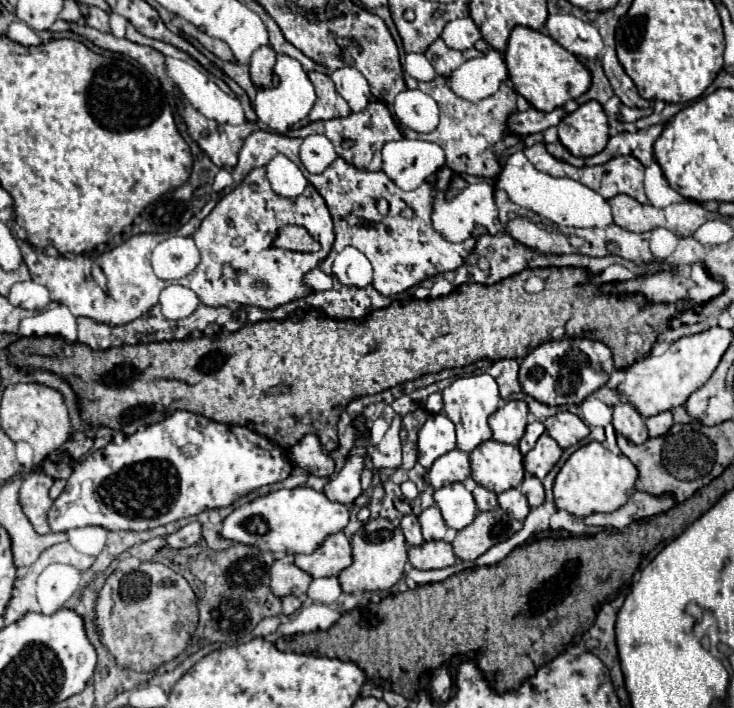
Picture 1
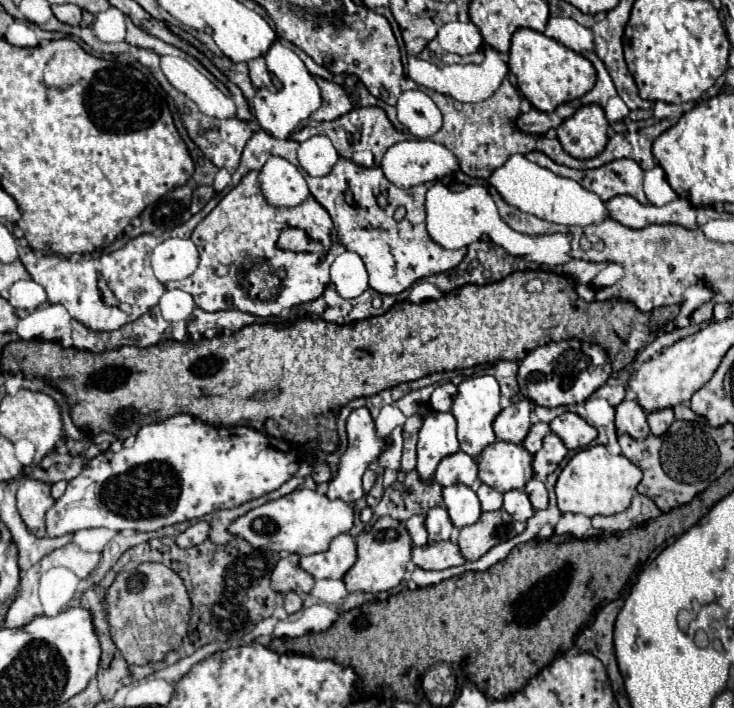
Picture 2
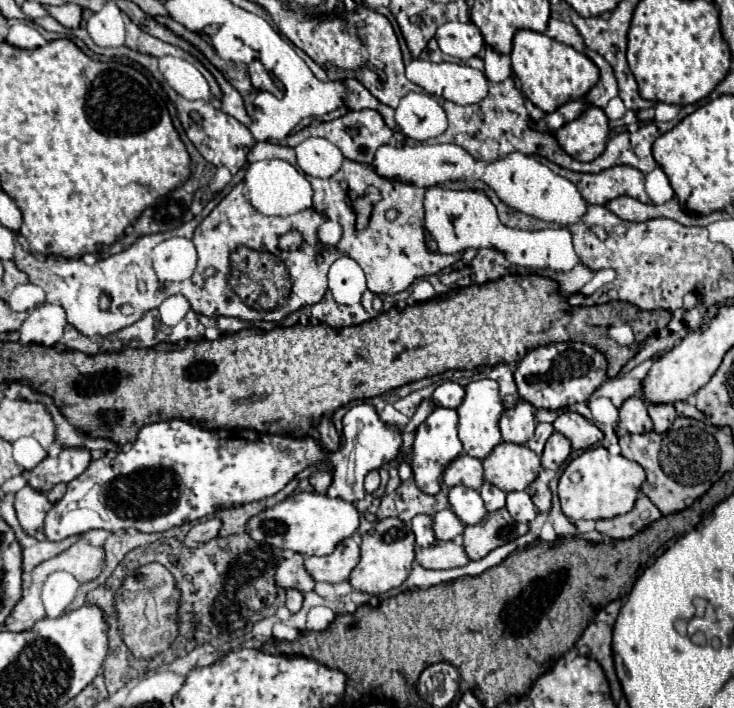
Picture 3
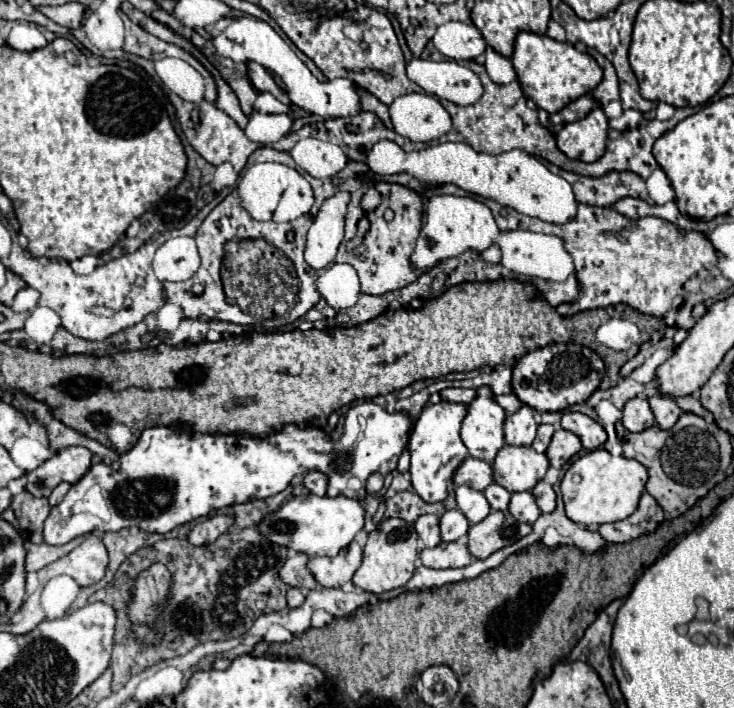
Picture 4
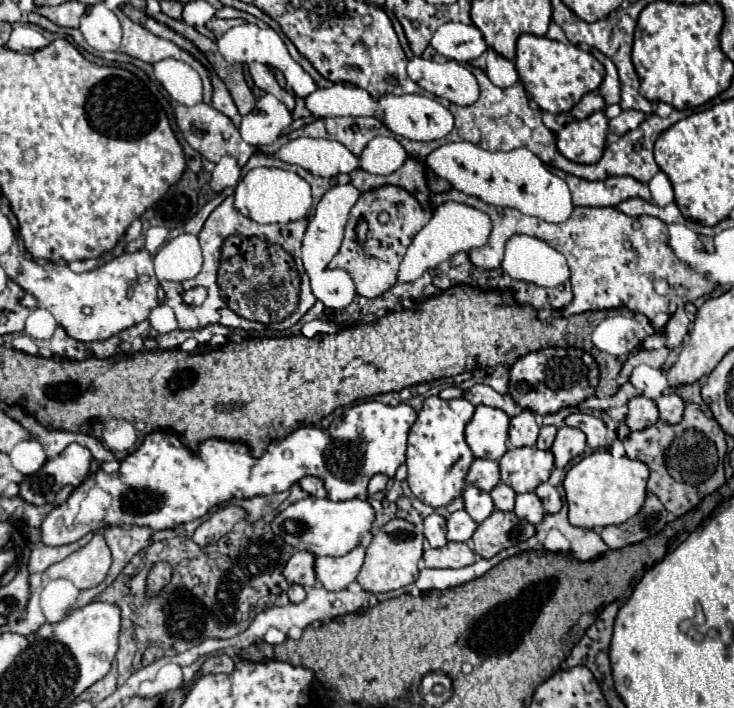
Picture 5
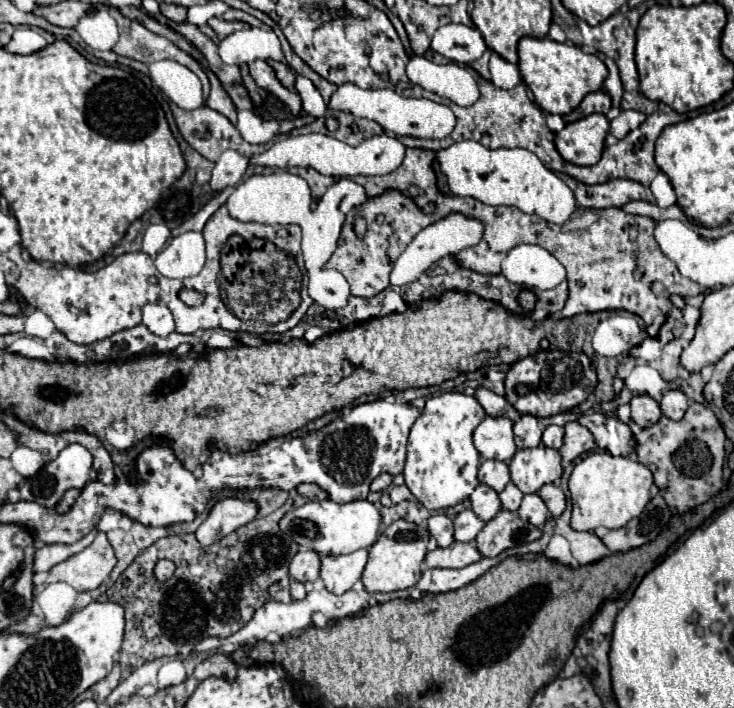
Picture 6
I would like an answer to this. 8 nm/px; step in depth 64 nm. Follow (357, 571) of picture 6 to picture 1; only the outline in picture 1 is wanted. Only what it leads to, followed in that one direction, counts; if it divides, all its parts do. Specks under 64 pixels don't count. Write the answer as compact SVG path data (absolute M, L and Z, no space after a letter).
M344 532L328 536L328 540L312 554L296 556L296 566L308 572L312 578L338 576L352 564L352 542Z

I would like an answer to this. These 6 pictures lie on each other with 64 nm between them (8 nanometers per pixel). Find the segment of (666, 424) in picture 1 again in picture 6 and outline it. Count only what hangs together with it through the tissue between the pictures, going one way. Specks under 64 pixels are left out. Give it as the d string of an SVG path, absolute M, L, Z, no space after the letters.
M668 390L660 400L662 414L672 420L680 420L684 416L684 412L688 410L688 404L690 402L682 390Z

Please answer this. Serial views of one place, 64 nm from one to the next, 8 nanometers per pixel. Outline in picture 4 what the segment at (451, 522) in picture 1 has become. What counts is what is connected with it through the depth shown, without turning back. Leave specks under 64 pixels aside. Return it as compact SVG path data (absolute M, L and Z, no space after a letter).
M468 486L456 488L456 502L458 502L458 508L464 512L464 516L470 520L470 524L482 522L492 510L486 496Z

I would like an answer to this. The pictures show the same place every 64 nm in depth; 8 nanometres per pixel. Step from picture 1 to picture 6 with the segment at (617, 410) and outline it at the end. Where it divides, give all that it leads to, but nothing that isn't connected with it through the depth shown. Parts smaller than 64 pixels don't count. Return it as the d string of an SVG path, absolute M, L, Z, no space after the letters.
M642 394L642 396L634 396L630 400L630 408L632 408L632 420L640 426L640 428L646 428L646 426L652 426L660 420L662 416L662 410L660 410L660 404L650 398L648 394Z

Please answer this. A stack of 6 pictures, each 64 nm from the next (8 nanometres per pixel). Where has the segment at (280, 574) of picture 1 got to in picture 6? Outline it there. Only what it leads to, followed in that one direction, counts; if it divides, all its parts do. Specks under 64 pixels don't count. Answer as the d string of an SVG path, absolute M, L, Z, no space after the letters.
M300 550L292 564L290 564L290 576L294 580L300 580L300 582L310 582L310 580L316 580L320 576L320 554L314 552L314 550Z

